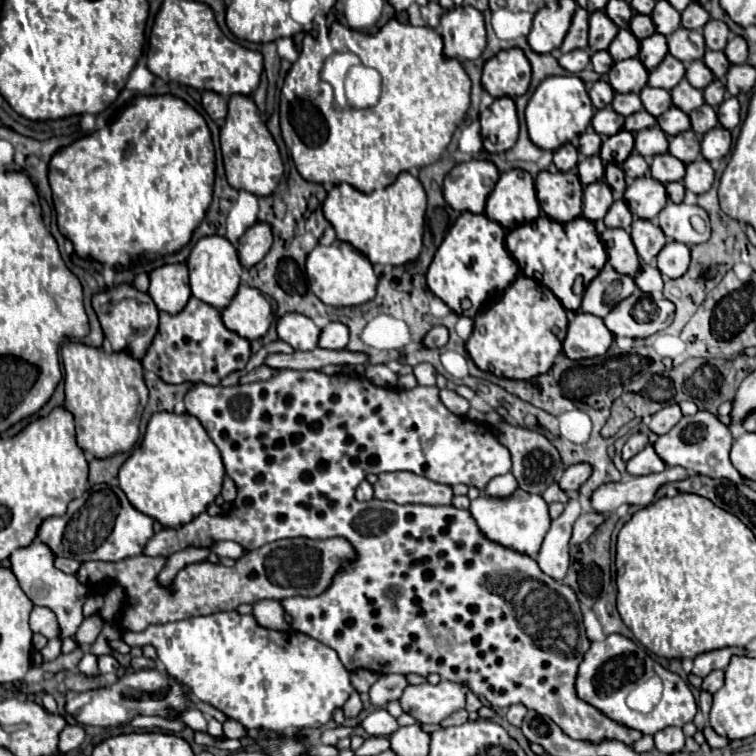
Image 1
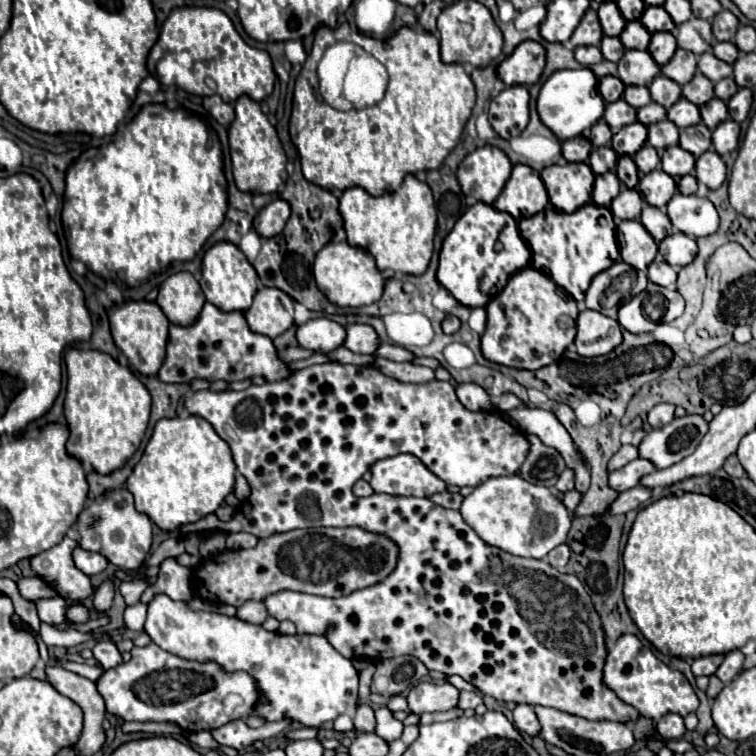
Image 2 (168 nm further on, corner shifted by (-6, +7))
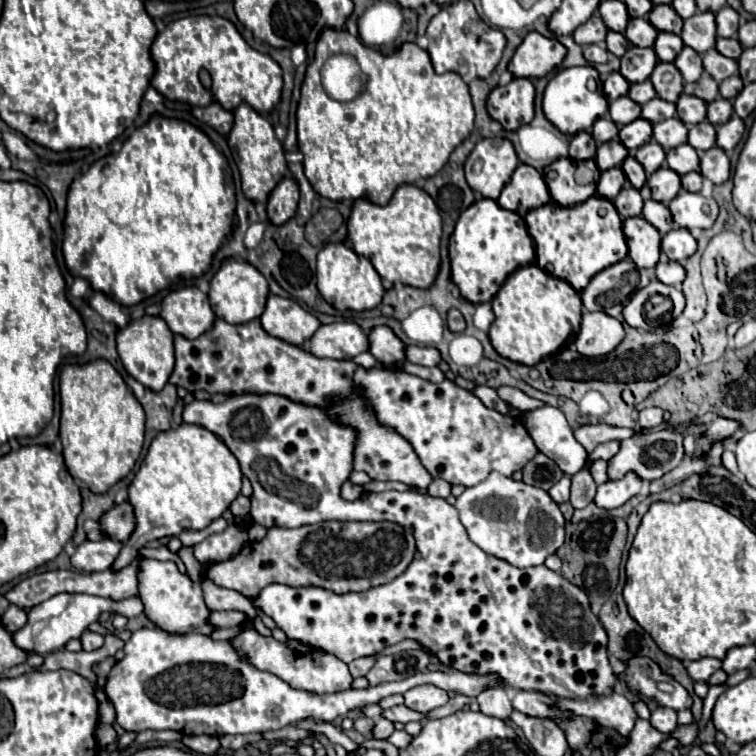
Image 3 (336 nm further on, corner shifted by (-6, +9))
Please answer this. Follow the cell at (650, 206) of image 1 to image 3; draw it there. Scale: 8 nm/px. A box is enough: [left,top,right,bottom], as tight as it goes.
[648,166,682,204]

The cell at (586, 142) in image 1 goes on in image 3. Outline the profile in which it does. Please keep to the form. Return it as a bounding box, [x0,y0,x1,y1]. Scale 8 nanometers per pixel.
[592,118,618,142]

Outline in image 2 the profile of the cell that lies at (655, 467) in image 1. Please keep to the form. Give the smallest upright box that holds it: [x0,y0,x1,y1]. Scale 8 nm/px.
[610,460,656,492]

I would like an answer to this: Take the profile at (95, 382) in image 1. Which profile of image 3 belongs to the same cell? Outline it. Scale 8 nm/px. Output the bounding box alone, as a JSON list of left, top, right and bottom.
[60,360,144,494]

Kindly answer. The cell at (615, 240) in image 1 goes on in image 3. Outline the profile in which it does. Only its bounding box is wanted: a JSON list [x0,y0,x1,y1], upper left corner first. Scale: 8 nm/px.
[624,216,660,268]

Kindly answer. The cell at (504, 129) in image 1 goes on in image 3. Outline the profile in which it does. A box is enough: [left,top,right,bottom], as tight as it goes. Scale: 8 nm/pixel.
[488,78,534,130]

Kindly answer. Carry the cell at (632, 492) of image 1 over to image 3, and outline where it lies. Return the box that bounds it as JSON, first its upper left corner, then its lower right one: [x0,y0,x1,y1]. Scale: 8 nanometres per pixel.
[700,416,738,448]

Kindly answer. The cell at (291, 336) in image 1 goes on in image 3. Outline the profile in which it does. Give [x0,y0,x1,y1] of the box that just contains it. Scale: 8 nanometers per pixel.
[310,322,368,360]

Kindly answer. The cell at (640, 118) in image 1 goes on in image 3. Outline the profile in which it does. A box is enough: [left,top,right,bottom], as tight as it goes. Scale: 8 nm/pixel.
[642,98,676,124]

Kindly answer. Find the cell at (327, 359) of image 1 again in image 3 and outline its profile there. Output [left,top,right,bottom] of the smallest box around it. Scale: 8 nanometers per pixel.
[406,346,442,366]

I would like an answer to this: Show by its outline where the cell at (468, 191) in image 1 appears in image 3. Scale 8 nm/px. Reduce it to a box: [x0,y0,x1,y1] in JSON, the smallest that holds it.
[464,138,518,200]

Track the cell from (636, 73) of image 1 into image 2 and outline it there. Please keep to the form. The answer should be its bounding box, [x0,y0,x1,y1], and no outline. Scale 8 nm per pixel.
[618,50,660,86]

